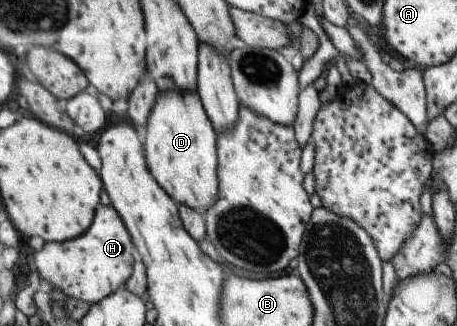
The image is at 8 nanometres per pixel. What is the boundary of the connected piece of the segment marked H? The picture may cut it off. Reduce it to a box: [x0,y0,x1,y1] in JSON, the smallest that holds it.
[32,205,138,305]

